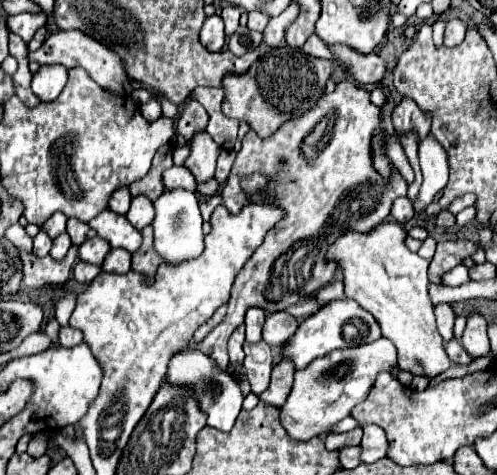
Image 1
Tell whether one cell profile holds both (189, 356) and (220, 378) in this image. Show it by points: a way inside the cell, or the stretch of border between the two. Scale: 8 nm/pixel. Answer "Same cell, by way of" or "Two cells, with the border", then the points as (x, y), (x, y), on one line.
Same cell, by way of (205, 371)

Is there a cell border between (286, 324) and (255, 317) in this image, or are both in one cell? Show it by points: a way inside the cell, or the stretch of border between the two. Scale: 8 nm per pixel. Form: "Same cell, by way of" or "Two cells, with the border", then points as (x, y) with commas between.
Two cells, with the border (263, 340), (262, 333), (267, 312)

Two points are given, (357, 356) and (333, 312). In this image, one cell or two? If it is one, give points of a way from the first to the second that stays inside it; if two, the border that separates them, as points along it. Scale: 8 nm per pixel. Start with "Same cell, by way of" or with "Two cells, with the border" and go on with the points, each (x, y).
Two cells, with the border (295, 370), (306, 369), (314, 359), (323, 357), (335, 350), (373, 343), (383, 336)

